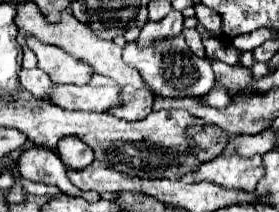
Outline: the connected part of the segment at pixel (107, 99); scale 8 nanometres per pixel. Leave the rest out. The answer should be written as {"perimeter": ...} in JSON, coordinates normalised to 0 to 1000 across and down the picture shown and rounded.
{"perimeter":[[[186,406],[165,472],[229,509],[229,519],[301,519],[301,528],[380,528],[387,509],[430,491],[423,415],[401,406]]]}

